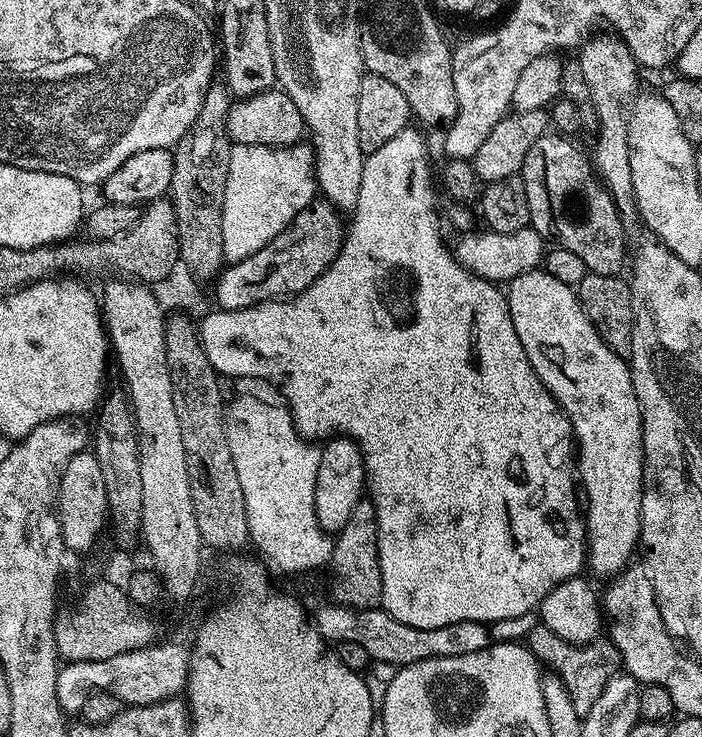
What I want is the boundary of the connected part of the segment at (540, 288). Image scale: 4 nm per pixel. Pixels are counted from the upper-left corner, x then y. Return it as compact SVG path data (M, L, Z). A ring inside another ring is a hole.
M533 270L518 274L507 285L506 295L510 306L510 318L514 322L514 330L518 334L518 342L522 342L522 350L526 350L526 358L530 358L530 366L534 366L534 374L550 390L550 394L563 408L566 418L572 423L572 434L578 449L578 480L582 485L582 492L588 495L588 508L586 507L586 539L588 541L588 554L586 557L587 567L592 568L596 576L610 578L624 570L629 565L632 551L640 544L640 511L642 510L642 494L644 493L644 443L642 442L642 418L638 398L634 394L634 382L632 381L632 370L629 361L623 356L614 354L610 346L604 344L604 340L598 334L596 327L590 322L586 310L582 310L580 297L576 288L566 286L566 282L558 282L558 278L550 278L550 274L543 270Z

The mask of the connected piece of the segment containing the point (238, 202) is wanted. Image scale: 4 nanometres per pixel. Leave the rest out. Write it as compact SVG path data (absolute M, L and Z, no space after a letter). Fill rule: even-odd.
M307 143L294 144L290 148L233 144L230 174L226 178L226 194L222 202L222 250L225 261L233 265L242 258L250 258L250 254L258 254L258 250L267 246L317 196L316 158Z

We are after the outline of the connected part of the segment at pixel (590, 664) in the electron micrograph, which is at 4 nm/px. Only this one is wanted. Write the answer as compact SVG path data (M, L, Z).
M536 622L529 630L526 646L536 655L541 665L547 666L562 680L581 718L585 717L594 705L598 694L602 694L606 682L610 682L610 678L617 675L622 668L620 652L612 645L611 639L597 638L590 644L568 644L542 622Z

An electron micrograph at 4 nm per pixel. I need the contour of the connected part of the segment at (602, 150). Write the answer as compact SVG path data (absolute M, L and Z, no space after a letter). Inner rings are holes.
M611 38L612 40L596 39L589 39L578 52L578 59L582 66L582 75L586 78L586 86L590 86L590 98L596 111L596 149L590 152L590 156L594 161L595 171L598 173L604 187L611 194L613 202L616 203L616 209L620 211L620 219L624 221L625 225L632 226L632 223L637 223L638 213L636 210L636 195L634 194L634 178L630 178L628 109L630 107L630 101L638 92L638 89L636 89L638 65L635 58L630 54L628 47L619 38Z

